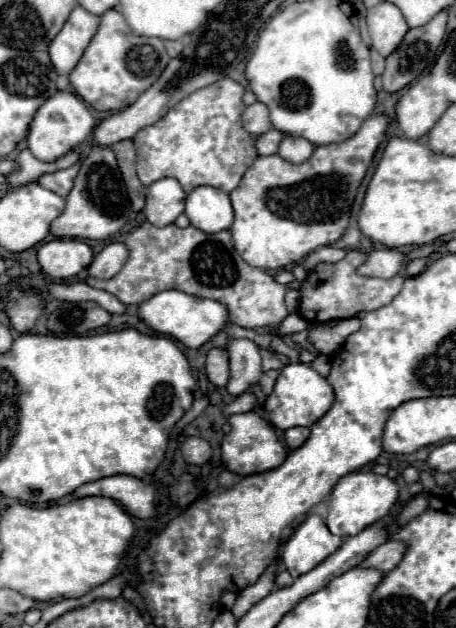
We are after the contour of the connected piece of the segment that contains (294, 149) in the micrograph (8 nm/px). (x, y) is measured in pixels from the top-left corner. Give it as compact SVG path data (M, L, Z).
M285 136L279 144L279 152L277 152L283 160L289 160L291 164L301 164L305 162L311 154L313 154L313 144L303 140L303 138L289 138Z

